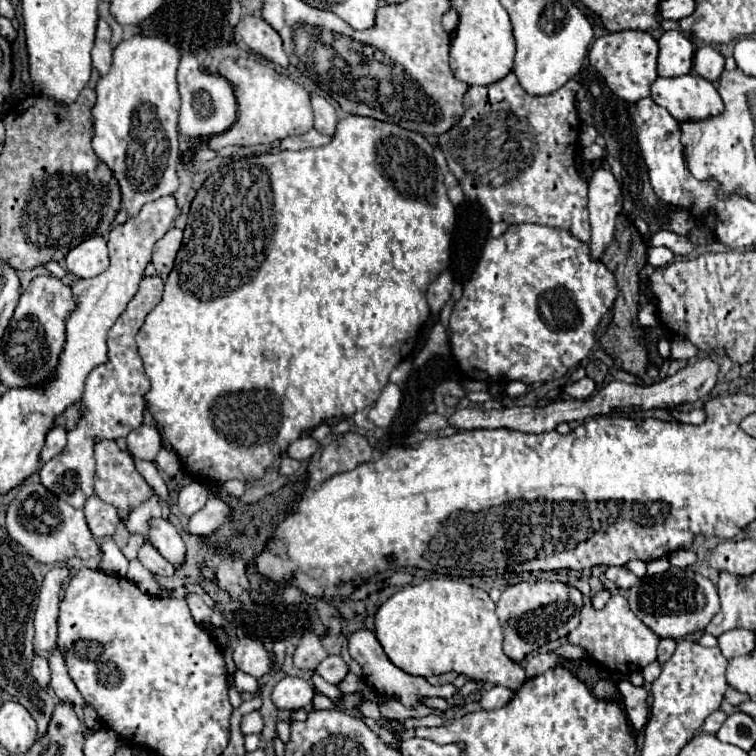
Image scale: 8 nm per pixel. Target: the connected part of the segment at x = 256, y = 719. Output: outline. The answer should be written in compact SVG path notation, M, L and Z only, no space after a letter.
M253 711L253 713L243 715L243 721L241 721L241 733L243 733L243 735L261 733L261 729L263 729L263 721L261 721L259 711Z

